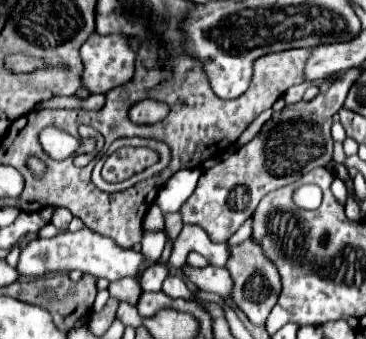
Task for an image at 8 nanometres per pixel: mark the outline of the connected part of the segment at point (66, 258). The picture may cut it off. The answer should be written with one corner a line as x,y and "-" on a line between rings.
82,227
76,233
64,233
56,235
52,239
34,239
30,241
20,255
20,273
26,277
40,277
52,271
72,271
80,269
84,273
90,273
94,277
106,277
108,281
116,281
122,277
136,277
138,269
142,265
142,255
132,249
118,247
112,239
96,235
94,231
88,231

